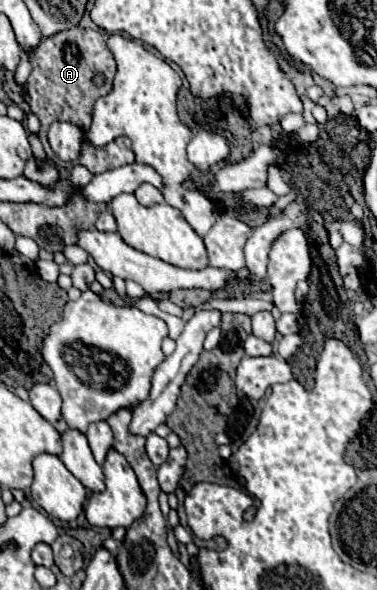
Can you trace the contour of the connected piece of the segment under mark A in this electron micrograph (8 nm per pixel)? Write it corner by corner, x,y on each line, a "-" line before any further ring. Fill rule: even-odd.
71,26
63,32
57,32
49,38
45,38
31,54
31,76
27,80
27,96
33,98
29,100
33,112
41,118
41,130
39,130
39,138
47,150
47,156
51,160
57,162
59,168
71,168
67,166
65,162
59,162
51,150
49,150
49,144
47,144
47,134
43,130
47,130
47,126
51,122
57,122
57,120
67,120
67,122
73,122
77,126
89,126
89,114
91,114
91,108
93,108
93,102
105,94
111,92
113,88
113,78
115,78
115,72
117,72
117,66
115,66
115,58
111,54
111,50
107,48
107,42
105,42
105,36
103,32
99,30
93,30
93,28
81,28
81,26
-
35,58
41,58
41,68
39,64
33,64
-
95,72
103,72
107,82
105,86
97,88
93,86
91,78

